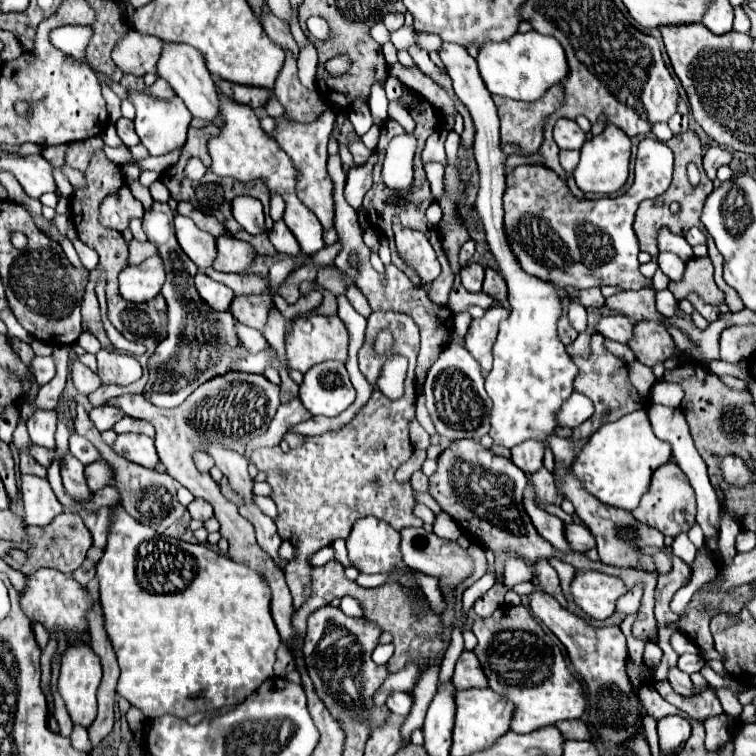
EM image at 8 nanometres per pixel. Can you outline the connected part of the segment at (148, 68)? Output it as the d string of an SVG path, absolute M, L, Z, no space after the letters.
M130 28L114 46L112 60L122 72L144 76L146 72L156 72L156 62L160 58L162 44L164 42L160 38Z

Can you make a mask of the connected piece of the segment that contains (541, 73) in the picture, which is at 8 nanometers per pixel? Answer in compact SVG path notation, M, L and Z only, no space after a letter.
M536 30L526 34L514 34L510 40L502 42L484 42L480 46L476 64L486 88L492 94L524 102L538 100L552 84L558 84L568 74L566 56L558 40L538 34Z

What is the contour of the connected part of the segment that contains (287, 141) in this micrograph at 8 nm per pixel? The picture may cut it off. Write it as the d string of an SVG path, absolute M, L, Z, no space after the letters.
M326 110L316 122L310 124L300 124L300 122L288 122L286 118L274 118L276 120L276 130L274 130L274 140L280 144L280 148L294 160L294 164L298 164L302 176L298 180L296 192L298 198L318 216L318 220L322 222L324 228L332 226L332 218L334 218L334 204L332 204L332 182L328 178L326 172L326 146L328 146L328 136L332 132L332 124L334 124L336 114L332 110Z

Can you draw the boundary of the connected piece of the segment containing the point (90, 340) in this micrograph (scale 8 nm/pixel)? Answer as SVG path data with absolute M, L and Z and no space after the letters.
M84 332L84 334L78 338L78 344L80 344L86 352L90 352L90 354L96 354L96 352L100 350L100 342L98 342L92 334L88 334L88 332Z

